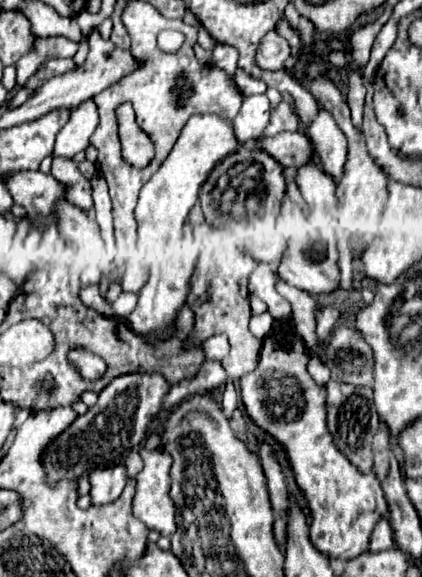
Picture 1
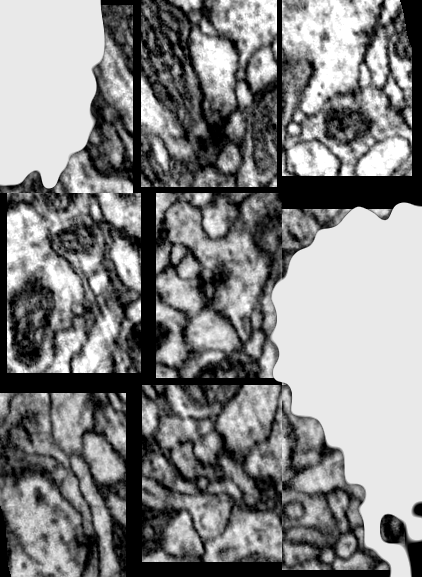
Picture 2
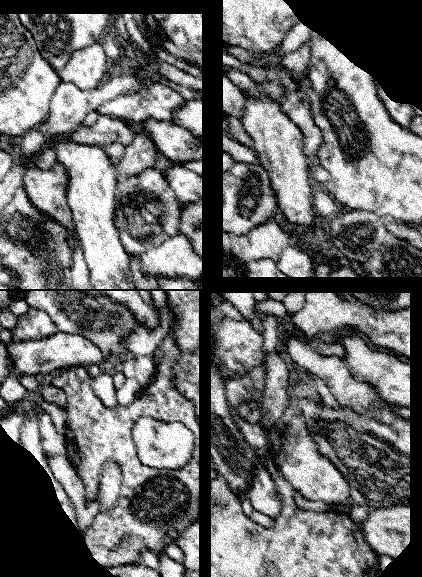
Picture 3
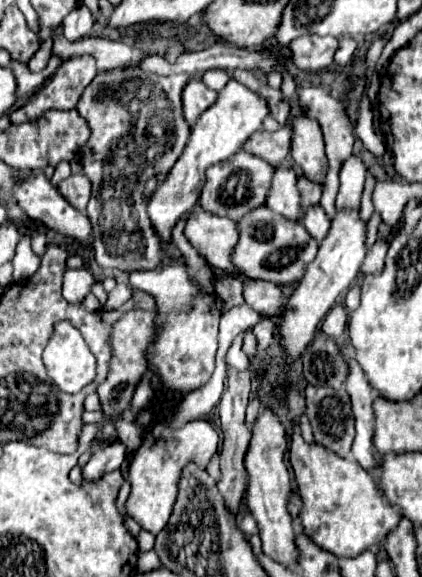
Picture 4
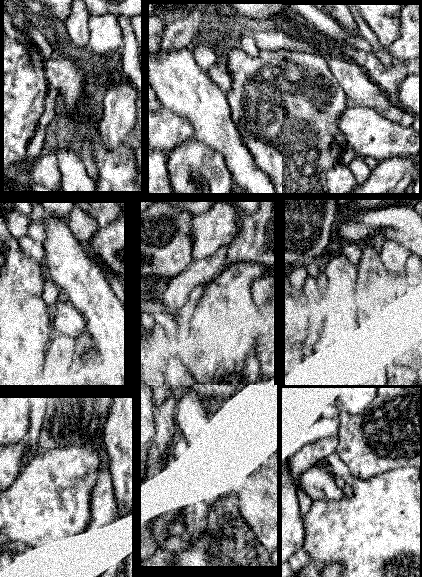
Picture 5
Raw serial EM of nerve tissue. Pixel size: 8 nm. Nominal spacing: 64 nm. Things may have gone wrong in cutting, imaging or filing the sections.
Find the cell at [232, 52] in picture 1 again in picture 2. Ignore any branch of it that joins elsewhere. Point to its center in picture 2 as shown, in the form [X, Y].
[245, 420]

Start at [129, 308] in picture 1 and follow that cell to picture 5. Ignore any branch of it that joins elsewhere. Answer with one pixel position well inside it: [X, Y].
[297, 277]

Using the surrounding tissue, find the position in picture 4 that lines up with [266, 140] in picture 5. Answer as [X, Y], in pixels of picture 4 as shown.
[158, 158]

